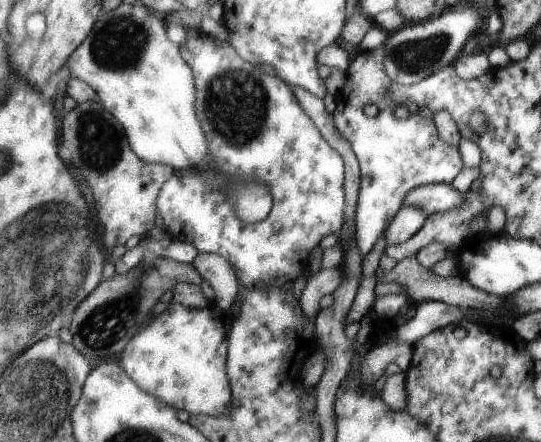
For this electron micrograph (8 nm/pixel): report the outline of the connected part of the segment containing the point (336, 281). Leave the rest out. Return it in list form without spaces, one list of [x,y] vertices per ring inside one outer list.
[[[341,268],[321,269],[316,274],[310,274],[308,281],[300,297],[300,305],[304,315],[310,320],[315,321],[320,311],[319,301],[326,294],[335,292],[342,284],[344,272]]]

